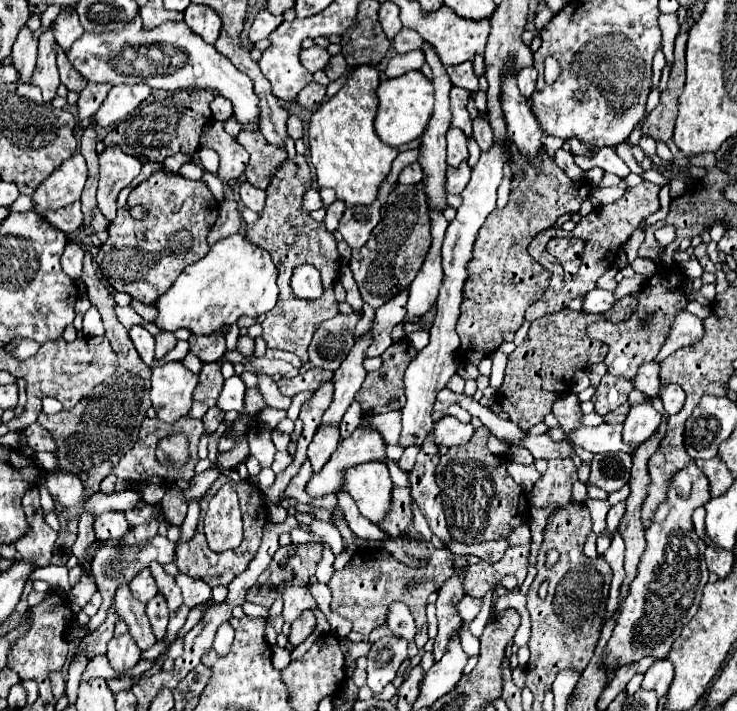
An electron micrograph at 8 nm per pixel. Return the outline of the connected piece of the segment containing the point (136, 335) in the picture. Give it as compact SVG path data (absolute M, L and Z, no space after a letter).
M132 325L128 329L128 333L130 333L130 339L132 339L136 351L140 353L142 361L146 365L150 365L154 359L154 337L142 325Z

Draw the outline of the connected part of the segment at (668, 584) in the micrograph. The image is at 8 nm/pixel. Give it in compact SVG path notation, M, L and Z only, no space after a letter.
M690 463L690 467L678 471L678 475L672 479L668 499L658 507L650 529L646 529L646 551L638 565L638 577L630 585L628 597L622 605L622 613L618 615L614 635L608 643L608 653L604 657L606 669L620 667L620 665L638 661L648 655L658 657L658 659L668 657L672 643L678 639L684 625L698 611L702 589L708 583L708 569L706 569L706 557L704 557L708 545L696 535L694 523L692 523L692 513L696 507L704 505L706 501L710 501L710 483L706 481L706 475L694 463Z

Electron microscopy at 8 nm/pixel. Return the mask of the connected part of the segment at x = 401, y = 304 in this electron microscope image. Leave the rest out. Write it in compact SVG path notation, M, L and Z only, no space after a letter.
M404 289L376 311L374 339L372 339L372 345L366 351L366 357L378 357L390 347L392 329L396 325L400 325L406 317L406 299L408 299L408 291Z

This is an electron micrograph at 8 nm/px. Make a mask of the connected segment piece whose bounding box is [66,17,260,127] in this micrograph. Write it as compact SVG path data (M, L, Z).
M138 17L134 23L124 23L124 31L120 33L84 33L66 55L90 83L146 83L152 89L164 91L212 89L232 101L234 119L240 125L260 127L260 99L254 93L252 79L238 71L238 67L218 53L214 45L208 45L194 35L186 23L164 23L152 31L142 31L142 19Z

